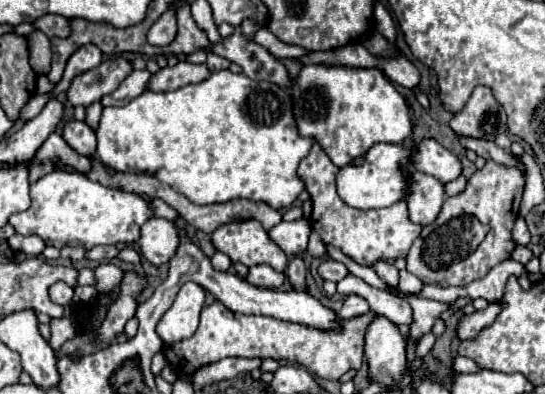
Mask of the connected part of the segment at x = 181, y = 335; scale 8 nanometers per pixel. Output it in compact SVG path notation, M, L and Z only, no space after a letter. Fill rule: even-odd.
M193 281L185 283L177 293L171 309L159 321L157 327L159 337L165 343L175 343L191 337L199 325L199 313L203 305L205 305L205 289Z

